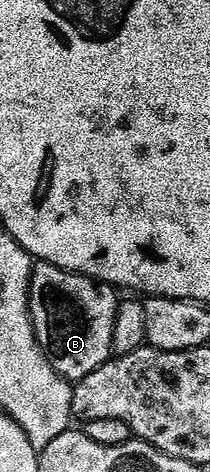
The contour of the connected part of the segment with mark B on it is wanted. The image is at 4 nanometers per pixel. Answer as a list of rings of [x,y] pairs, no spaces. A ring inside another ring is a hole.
[[[36,263],[32,267],[32,282],[28,288],[28,314],[32,316],[32,326],[41,349],[48,355],[48,361],[58,376],[69,383],[86,379],[98,367],[111,361],[114,354],[114,319],[118,304],[117,290],[113,286],[97,283],[80,273],[71,273],[68,269],[59,269],[57,265]]]

